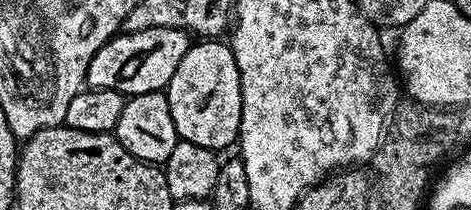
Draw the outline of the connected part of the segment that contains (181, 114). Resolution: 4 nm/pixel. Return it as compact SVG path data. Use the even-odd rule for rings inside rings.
M205 38L194 43L183 54L175 78L171 78L167 95L171 118L178 137L196 146L220 150L238 139L241 122L241 88L239 67L228 43L217 38Z

